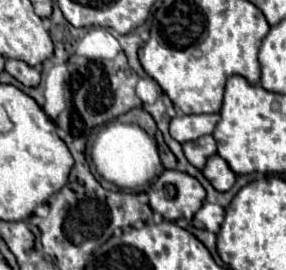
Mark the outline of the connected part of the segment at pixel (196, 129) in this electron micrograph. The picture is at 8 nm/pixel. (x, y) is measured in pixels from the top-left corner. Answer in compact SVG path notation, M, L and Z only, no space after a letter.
M177 114L169 124L169 132L177 142L183 144L211 134L219 118L219 114Z

